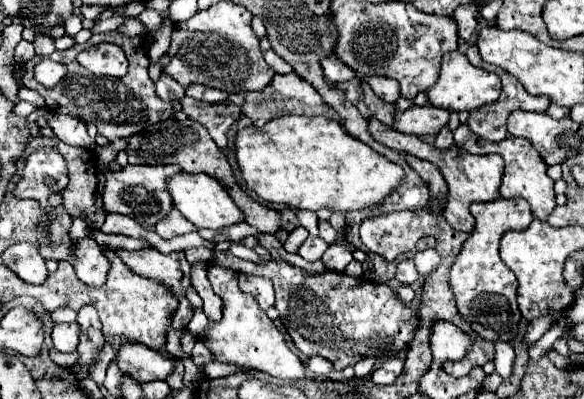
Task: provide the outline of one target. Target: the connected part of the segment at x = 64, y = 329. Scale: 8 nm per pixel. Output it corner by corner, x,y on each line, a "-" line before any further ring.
58,323
54,325
54,331
52,331
54,347
62,353
76,351
78,335
80,335
80,327
76,323

